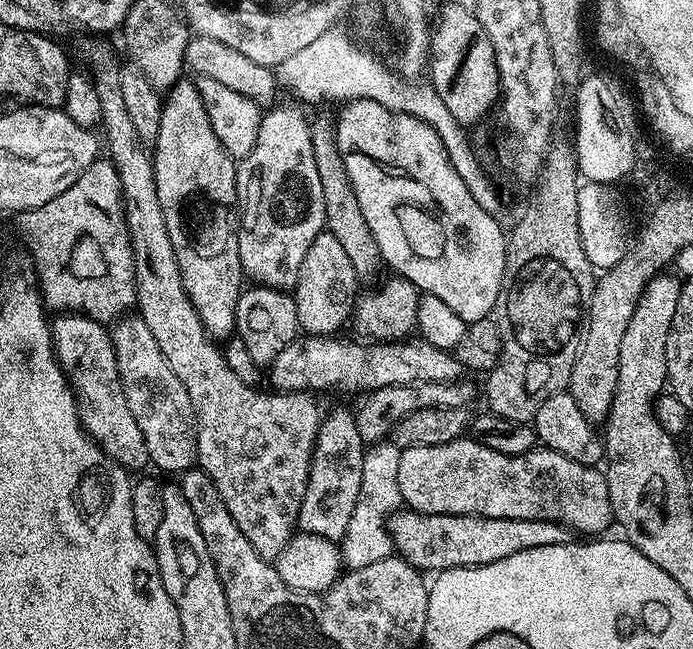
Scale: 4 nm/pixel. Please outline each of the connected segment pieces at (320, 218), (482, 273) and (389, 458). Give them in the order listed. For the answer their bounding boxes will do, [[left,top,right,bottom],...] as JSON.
[[236,104,328,286],[336,99,508,322],[342,439,402,569]]

